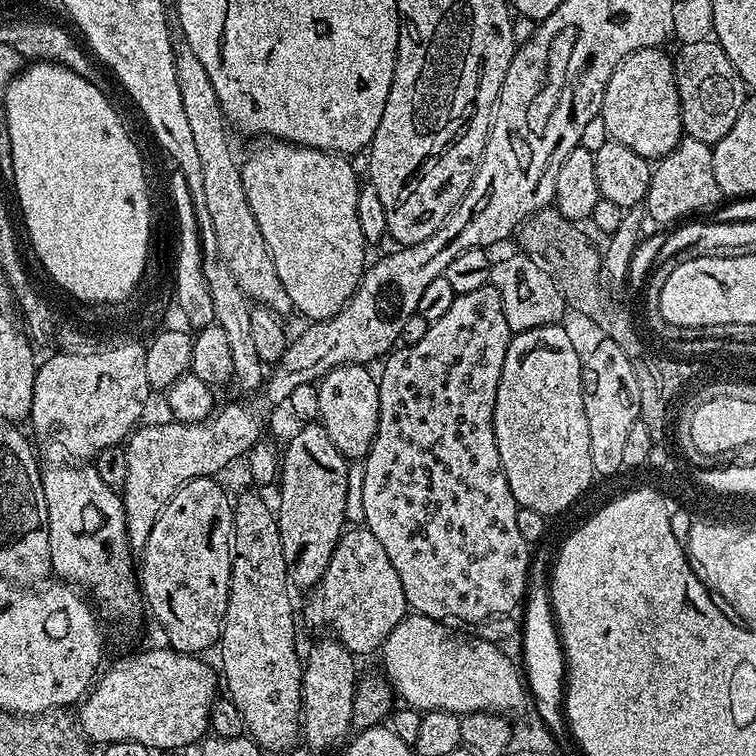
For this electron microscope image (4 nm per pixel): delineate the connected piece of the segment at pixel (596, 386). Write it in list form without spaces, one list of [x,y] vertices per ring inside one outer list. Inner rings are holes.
[[[607,338],[601,341],[589,356],[583,357],[580,370],[586,426],[590,426],[592,471],[597,477],[612,476],[624,468],[622,446],[630,434],[630,426],[634,426],[634,422],[641,419],[640,405],[633,392],[639,389],[640,383],[635,377],[629,358],[621,346],[618,346],[618,342]],[[628,388],[632,388],[632,392]]]

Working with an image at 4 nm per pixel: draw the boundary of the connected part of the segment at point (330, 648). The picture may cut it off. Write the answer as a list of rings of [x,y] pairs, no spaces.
[[[339,640],[316,643],[305,655],[301,673],[301,735],[303,743],[318,752],[338,745],[351,731],[353,698],[358,683],[355,655]]]

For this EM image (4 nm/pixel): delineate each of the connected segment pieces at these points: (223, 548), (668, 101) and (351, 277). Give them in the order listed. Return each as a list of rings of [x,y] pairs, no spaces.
[[[199,476],[198,479],[192,480],[188,484],[180,487],[175,498],[165,506],[160,512],[160,517],[154,522],[154,530],[150,530],[150,538],[146,538],[142,549],[144,561],[141,559],[138,564],[138,580],[142,585],[142,599],[149,613],[156,615],[156,620],[160,623],[160,628],[164,631],[167,647],[173,652],[186,652],[189,654],[204,654],[208,647],[215,645],[220,638],[220,631],[224,628],[224,615],[228,605],[228,595],[230,594],[231,574],[232,574],[232,536],[236,533],[234,530],[234,511],[233,501],[228,500],[224,493],[224,488],[219,484],[219,479],[211,476]]]
[[[660,48],[631,52],[610,78],[599,116],[605,120],[611,139],[630,146],[634,154],[642,154],[649,162],[671,154],[684,136],[673,57]]]
[[[273,139],[271,142],[260,142],[257,144],[260,145],[245,160],[242,160],[240,177],[246,192],[246,198],[250,204],[250,210],[254,212],[258,230],[262,232],[262,238],[268,247],[270,258],[274,262],[274,270],[278,270],[278,278],[282,282],[286,294],[290,294],[290,302],[297,313],[300,311],[302,315],[309,316],[307,319],[312,322],[328,320],[331,316],[343,310],[344,303],[356,293],[356,287],[360,284],[360,280],[364,277],[366,271],[366,259],[364,260],[366,241],[358,222],[358,198],[362,187],[361,181],[356,181],[356,172],[352,169],[352,164],[348,161],[351,159],[347,155],[323,152],[317,148],[293,146],[287,140]]]

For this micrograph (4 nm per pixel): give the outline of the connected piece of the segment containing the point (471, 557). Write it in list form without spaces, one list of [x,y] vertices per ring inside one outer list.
[[[485,286],[478,290],[461,292],[456,300],[442,314],[442,318],[431,321],[422,337],[422,342],[404,346],[393,351],[383,361],[384,373],[379,373],[378,383],[380,393],[378,402],[378,430],[372,443],[372,449],[364,457],[362,465],[365,478],[362,481],[362,499],[365,510],[363,527],[368,529],[378,542],[382,542],[382,550],[390,557],[390,566],[398,570],[398,578],[402,581],[402,590],[406,594],[409,609],[417,616],[425,616],[431,620],[453,622],[465,620],[472,626],[479,626],[487,621],[504,618],[507,612],[521,607],[526,596],[529,583],[530,546],[518,534],[518,518],[516,517],[517,503],[514,494],[510,494],[510,482],[506,482],[506,474],[502,470],[502,462],[498,458],[498,442],[494,430],[494,414],[496,413],[496,395],[498,382],[502,378],[502,366],[506,362],[506,350],[512,341],[514,333],[508,328],[506,314],[502,310],[502,298],[498,290]]]

